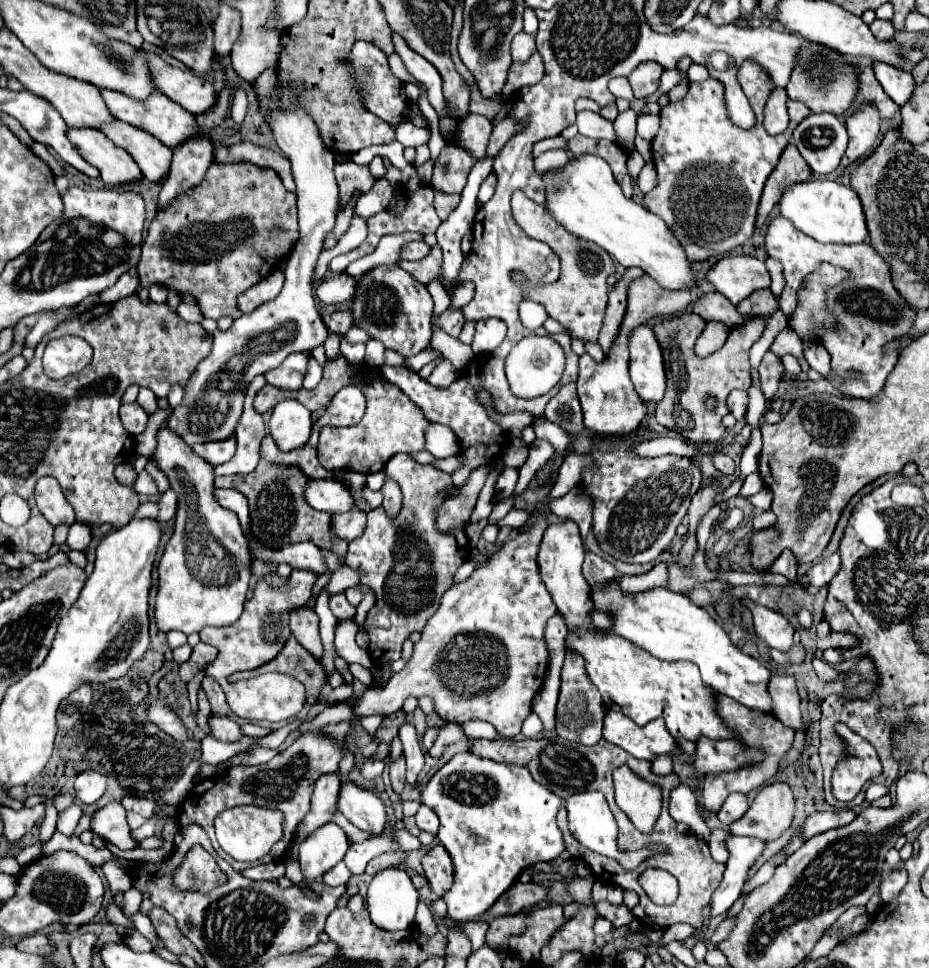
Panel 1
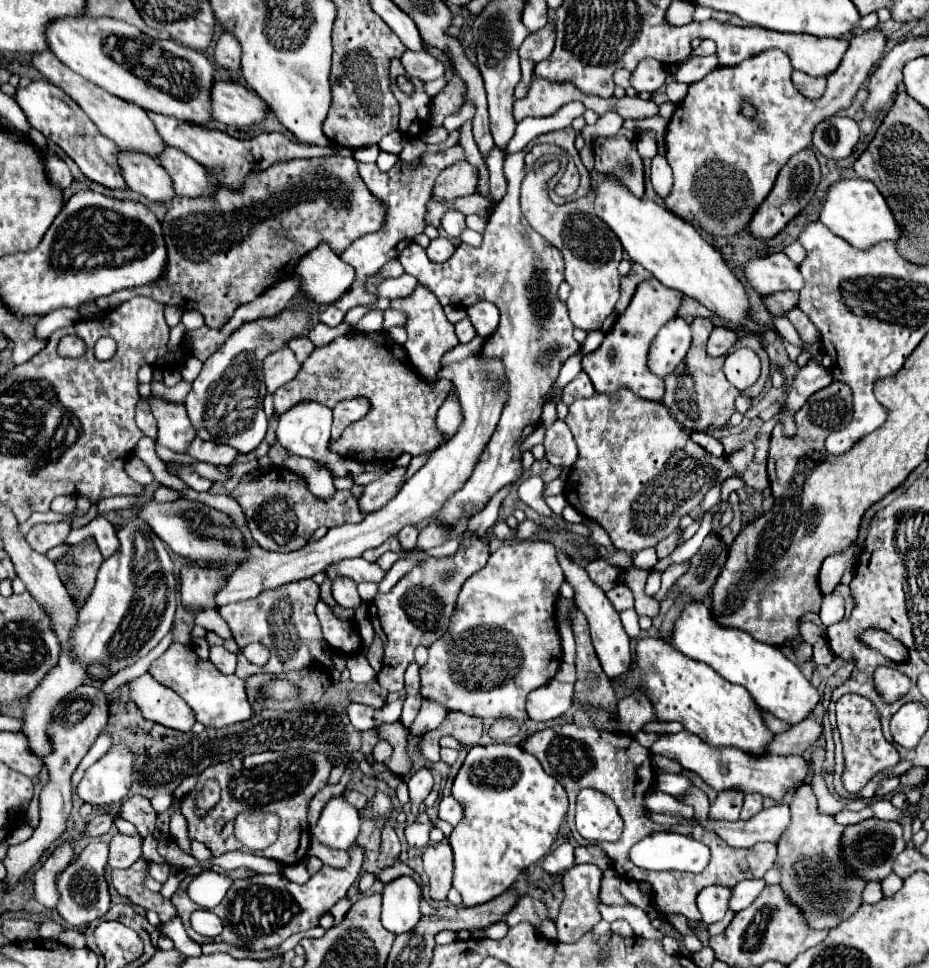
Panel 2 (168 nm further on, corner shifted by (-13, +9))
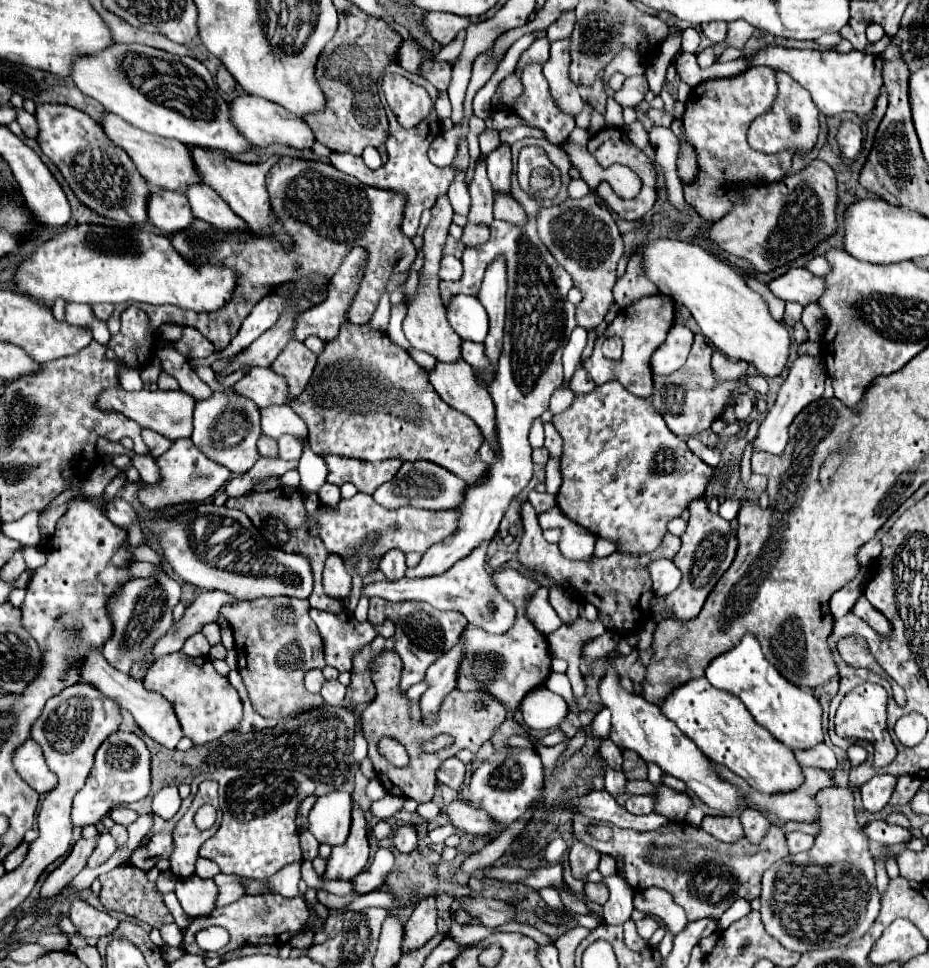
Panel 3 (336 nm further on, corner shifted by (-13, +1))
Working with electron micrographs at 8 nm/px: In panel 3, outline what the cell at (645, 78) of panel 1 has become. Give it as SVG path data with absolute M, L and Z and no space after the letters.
M631 76L625 80L623 88L619 92L615 92L615 100L621 106L637 106L639 102L643 102L647 92L649 92L649 84L647 84L645 76Z

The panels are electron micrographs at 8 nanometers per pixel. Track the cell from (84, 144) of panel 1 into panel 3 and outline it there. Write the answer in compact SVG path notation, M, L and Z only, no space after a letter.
M159 188L149 194L149 220L161 228L163 234L173 234L187 228L193 222L193 214L181 192Z

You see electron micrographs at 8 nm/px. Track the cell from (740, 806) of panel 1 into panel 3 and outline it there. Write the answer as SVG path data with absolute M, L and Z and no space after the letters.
M747 808L747 810L743 810L743 812L739 814L739 820L741 820L741 824L743 824L745 836L747 836L753 844L757 844L757 842L765 836L765 832L767 832L767 828L769 828L769 820L767 820L759 810Z

